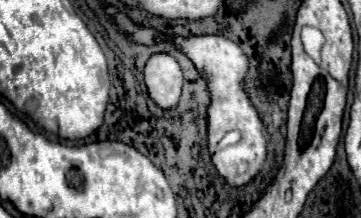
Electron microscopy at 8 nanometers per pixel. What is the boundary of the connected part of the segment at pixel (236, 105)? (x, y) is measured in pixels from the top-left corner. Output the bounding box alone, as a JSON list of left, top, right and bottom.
[174,35,266,185]

